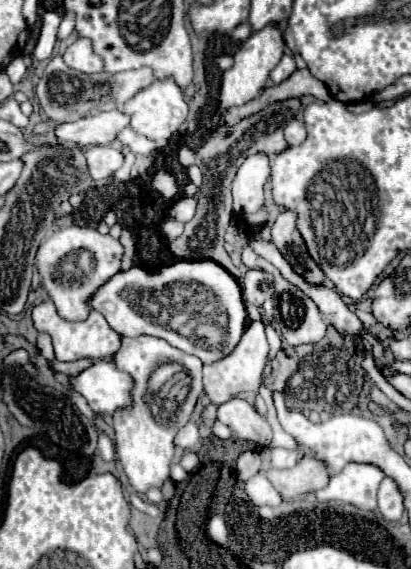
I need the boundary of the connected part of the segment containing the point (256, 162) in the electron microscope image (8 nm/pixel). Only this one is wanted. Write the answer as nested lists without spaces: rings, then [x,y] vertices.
[[[253,154],[241,164],[231,186],[233,188],[233,210],[237,214],[255,212],[263,206],[265,202],[263,184],[269,172],[271,172],[269,160],[265,154]]]

